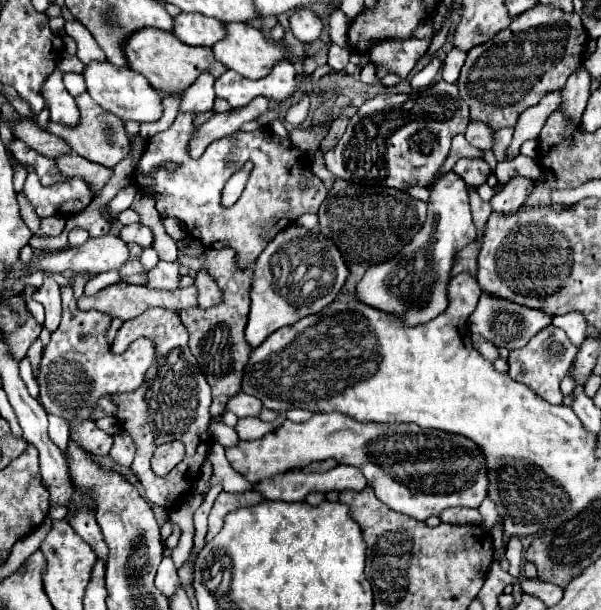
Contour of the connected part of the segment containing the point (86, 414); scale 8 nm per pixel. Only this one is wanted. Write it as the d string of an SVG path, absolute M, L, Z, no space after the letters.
M62 286L60 290L62 322L42 354L42 366L38 376L40 404L46 412L58 414L68 422L72 418L90 420L90 412L102 396L118 394L120 390L132 392L134 388L138 388L138 384L142 384L146 368L154 364L154 346L150 344L150 340L136 340L124 354L116 356L106 342L106 332L112 318L94 310L78 310L72 288Z

